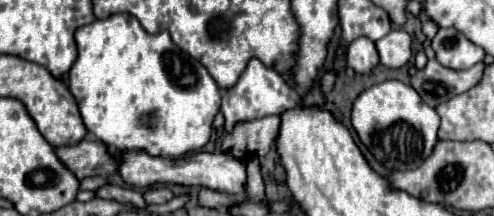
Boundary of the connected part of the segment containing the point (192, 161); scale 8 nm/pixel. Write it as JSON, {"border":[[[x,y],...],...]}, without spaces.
{"border":[[[120,152],[120,176],[134,188],[146,188],[156,182],[182,184],[182,186],[204,186],[216,192],[240,194],[246,184],[246,160],[230,156],[226,152],[194,152],[182,158],[152,158],[146,152]]]}

